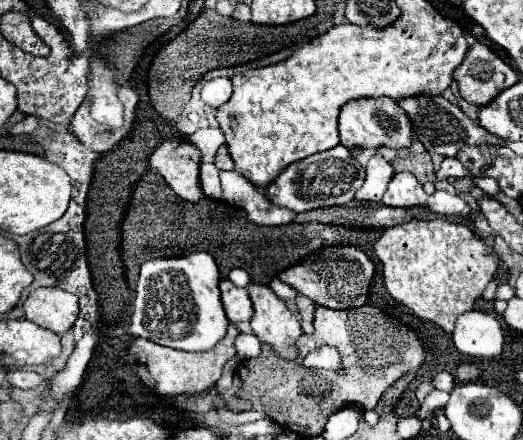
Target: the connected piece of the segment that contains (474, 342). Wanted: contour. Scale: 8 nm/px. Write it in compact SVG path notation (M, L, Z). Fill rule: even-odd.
M466 311L456 319L454 345L472 357L496 357L503 350L501 323L493 313Z

